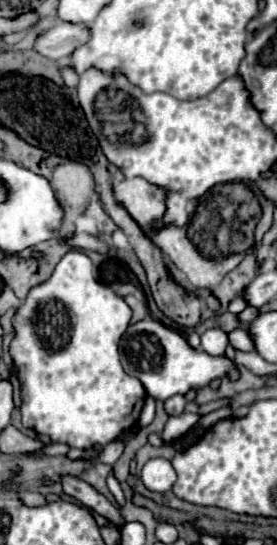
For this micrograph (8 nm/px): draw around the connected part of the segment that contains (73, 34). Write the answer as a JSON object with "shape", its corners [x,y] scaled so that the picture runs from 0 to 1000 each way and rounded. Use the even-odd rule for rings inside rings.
{"shape":[[[206,42],[134,64],[119,90],[191,112],[227,112],[256,101],[264,86],[278,86],[278,79],[307,79],[307,72],[321,72],[307,46]]]}

